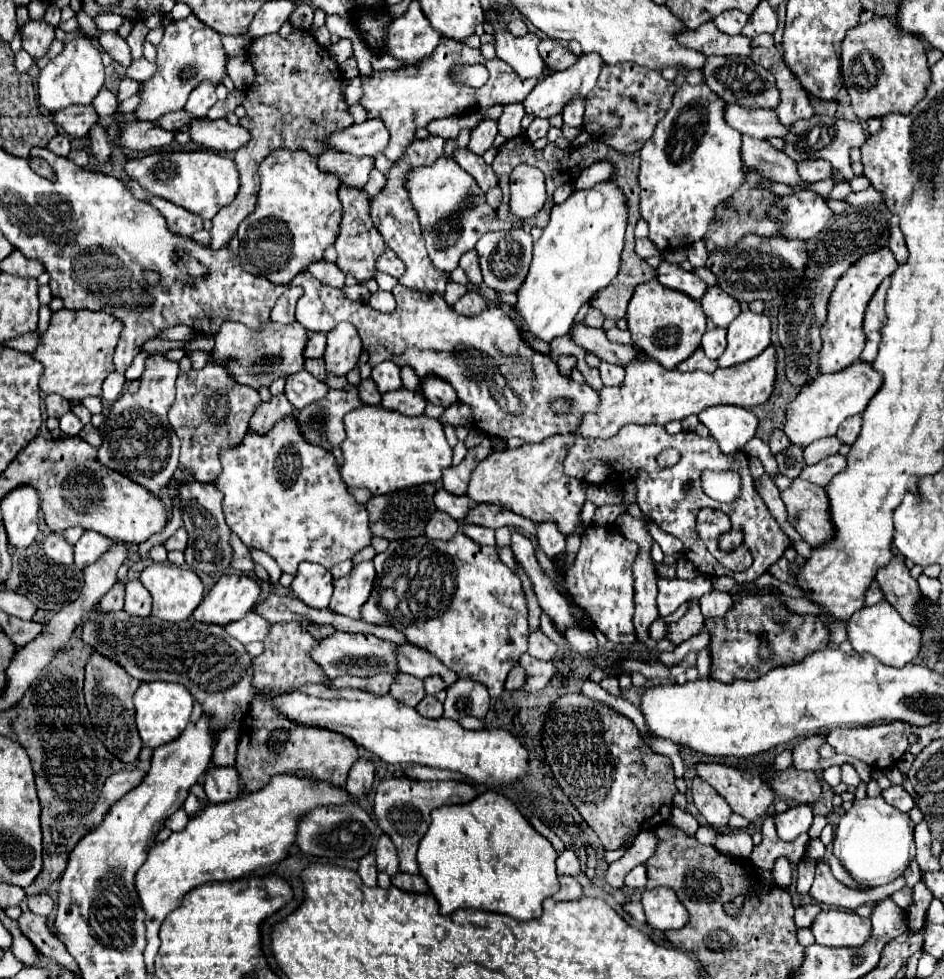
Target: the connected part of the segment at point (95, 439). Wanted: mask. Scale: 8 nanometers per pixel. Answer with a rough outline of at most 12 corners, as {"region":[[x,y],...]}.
{"region":[[93,424],[83,426],[79,434],[85,442],[99,448],[103,438]]}

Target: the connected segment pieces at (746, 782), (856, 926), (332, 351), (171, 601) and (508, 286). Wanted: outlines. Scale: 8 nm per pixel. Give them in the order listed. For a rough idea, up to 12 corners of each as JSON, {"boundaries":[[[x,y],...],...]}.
{"boundaries":[[[699,762],[699,778],[747,820],[765,816],[775,800],[761,776]],[[821,910],[811,932],[821,946],[863,946],[871,920]],[[349,322],[327,334],[325,368],[347,376],[361,356],[361,338]],[[151,564],[141,584],[153,616],[181,622],[203,600],[203,582],[173,564]],[[523,228],[483,234],[475,250],[485,284],[515,292],[529,272]]]}

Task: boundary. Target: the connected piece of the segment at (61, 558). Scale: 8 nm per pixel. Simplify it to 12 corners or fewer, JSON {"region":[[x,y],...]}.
{"region":[[51,532],[43,550],[57,564],[73,564],[73,546]]}

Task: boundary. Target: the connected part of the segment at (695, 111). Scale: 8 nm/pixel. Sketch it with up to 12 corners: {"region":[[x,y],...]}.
{"region":[[705,84],[677,88],[639,152],[661,252],[703,240],[741,184],[741,134]]}

